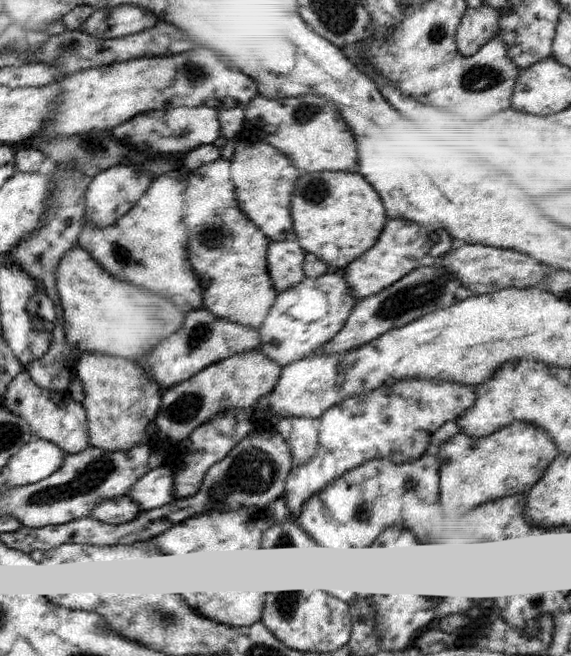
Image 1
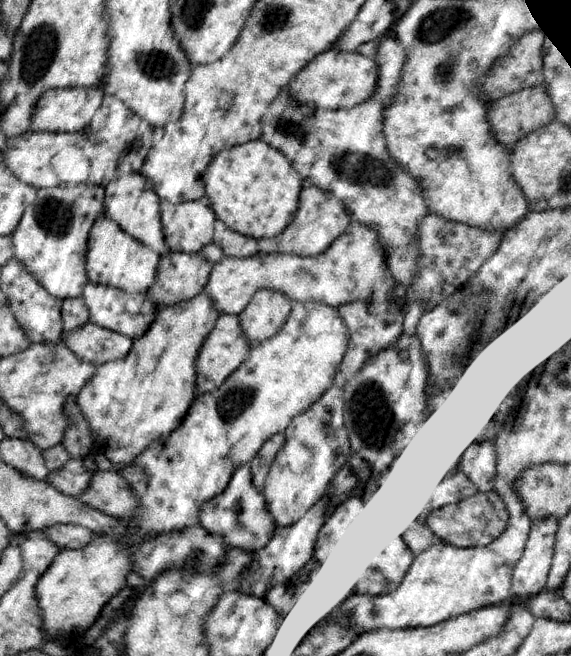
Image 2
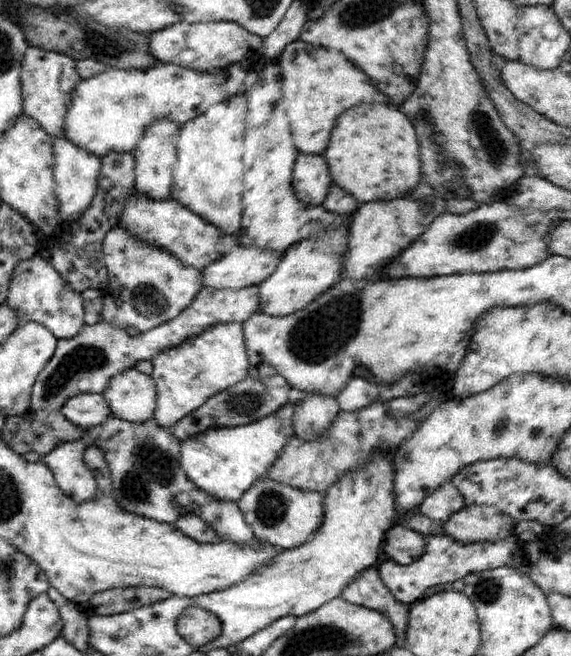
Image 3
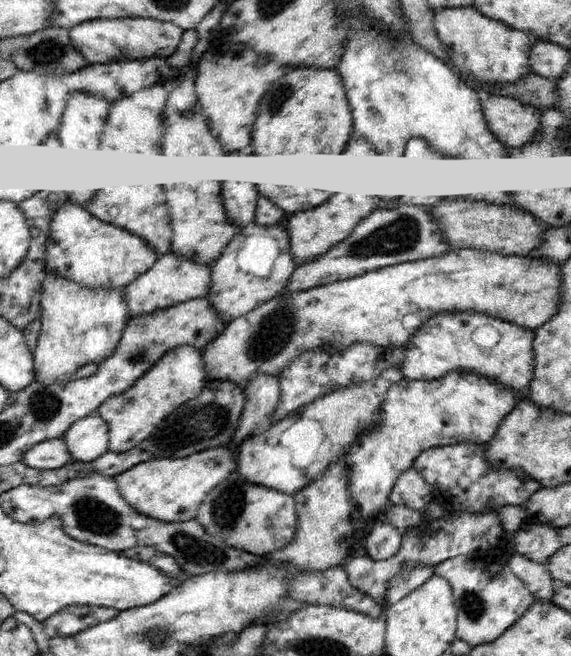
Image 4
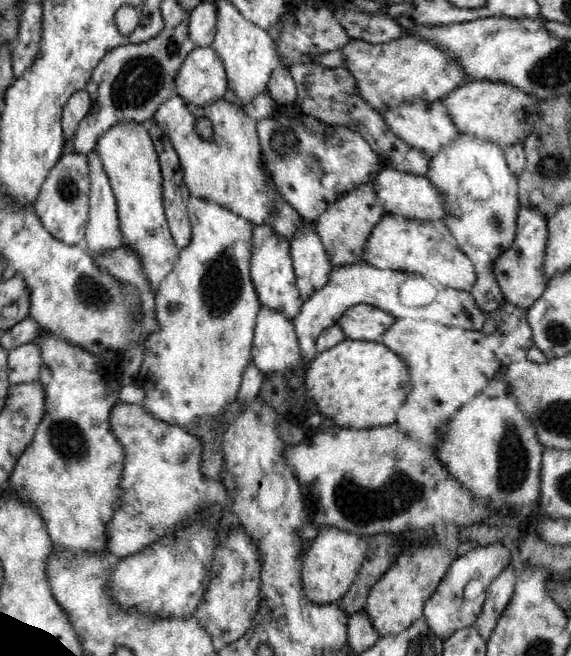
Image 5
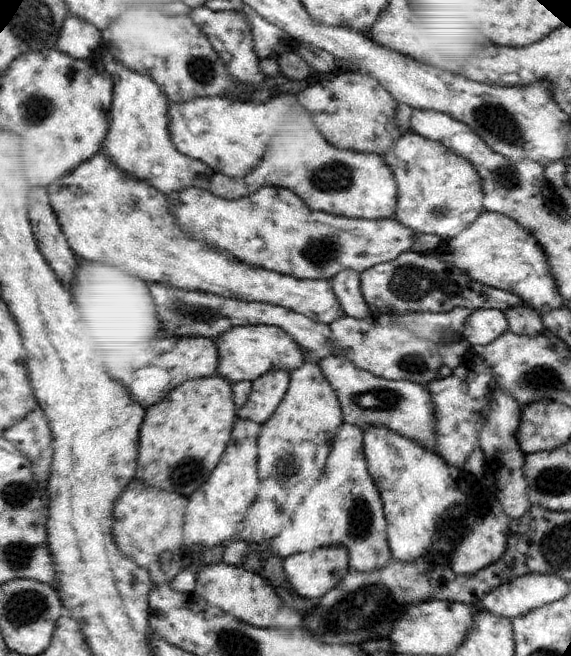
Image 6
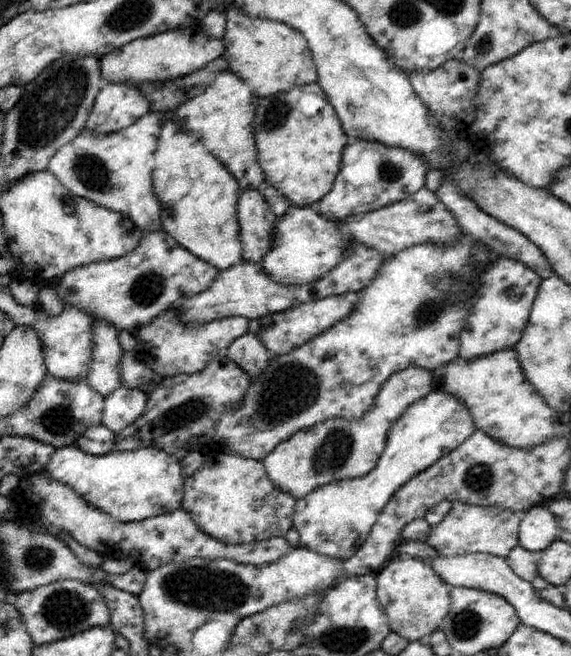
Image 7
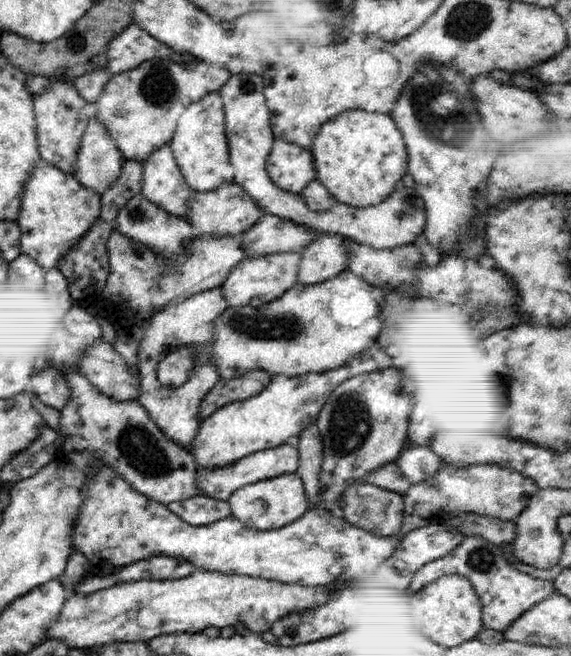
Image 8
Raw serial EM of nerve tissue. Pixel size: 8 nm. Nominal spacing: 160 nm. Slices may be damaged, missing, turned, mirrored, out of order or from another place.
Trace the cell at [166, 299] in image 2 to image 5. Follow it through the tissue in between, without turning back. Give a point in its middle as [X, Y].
[342, 230]

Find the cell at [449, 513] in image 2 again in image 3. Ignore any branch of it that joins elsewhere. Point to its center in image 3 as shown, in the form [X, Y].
[403, 546]

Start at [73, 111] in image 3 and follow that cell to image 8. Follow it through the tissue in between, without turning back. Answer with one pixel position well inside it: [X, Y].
[139, 108]

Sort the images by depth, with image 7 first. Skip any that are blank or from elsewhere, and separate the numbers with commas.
7, 6, 1, 4, 3, 5, 8, 2

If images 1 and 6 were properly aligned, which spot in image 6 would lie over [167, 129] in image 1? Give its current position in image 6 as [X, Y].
[250, 600]

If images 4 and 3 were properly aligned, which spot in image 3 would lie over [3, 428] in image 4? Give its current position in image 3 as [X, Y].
[52, 379]

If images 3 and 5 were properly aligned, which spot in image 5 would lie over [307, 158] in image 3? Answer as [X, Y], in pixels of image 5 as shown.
[381, 321]

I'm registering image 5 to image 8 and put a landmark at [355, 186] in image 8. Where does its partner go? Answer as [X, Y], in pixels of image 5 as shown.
[324, 374]

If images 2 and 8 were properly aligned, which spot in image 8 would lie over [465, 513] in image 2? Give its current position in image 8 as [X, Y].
[373, 498]

